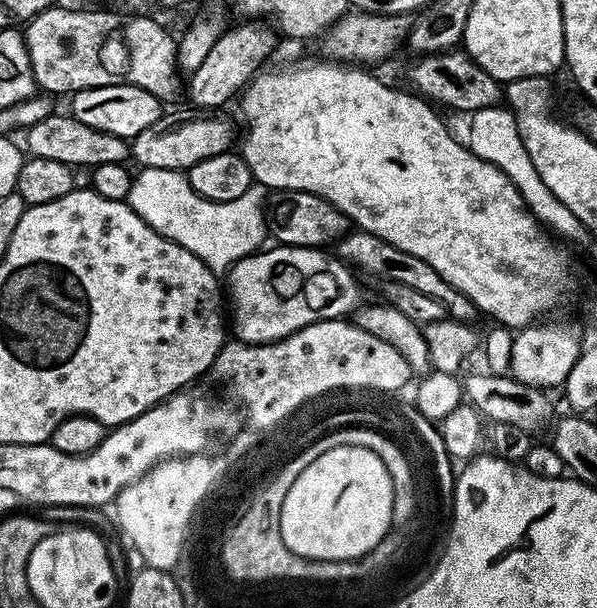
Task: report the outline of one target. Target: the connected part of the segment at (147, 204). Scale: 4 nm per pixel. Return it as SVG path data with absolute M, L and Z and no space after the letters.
M142 168L133 175L128 201L130 207L153 230L160 232L160 236L180 244L180 248L188 248L188 252L192 252L192 256L200 259L215 276L222 276L241 258L247 258L248 255L255 253L265 243L262 241L267 241L265 207L267 197L267 187L255 184L250 186L248 192L243 192L236 200L224 200L223 202L208 200L194 191L189 177L181 170Z

